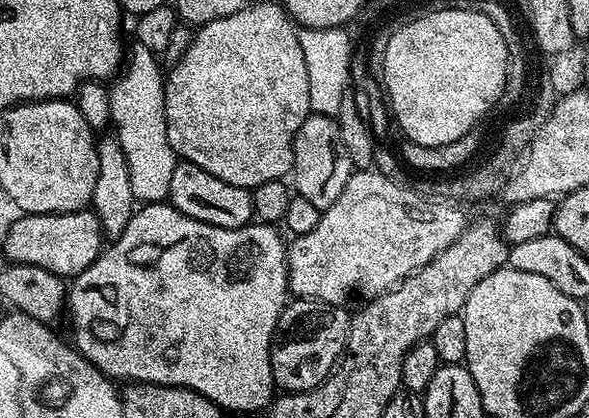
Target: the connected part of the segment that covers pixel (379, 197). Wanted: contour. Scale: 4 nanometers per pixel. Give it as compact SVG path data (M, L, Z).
M358 169L351 174L344 193L336 197L331 207L325 208L312 233L297 236L289 244L286 253L290 295L299 299L319 299L321 303L331 303L337 307L350 305L353 299L369 301L397 287L403 279L428 265L460 233L466 230L468 218L461 206L450 203L433 203L422 195L417 195L410 187L401 187L394 179L381 175L375 169Z

